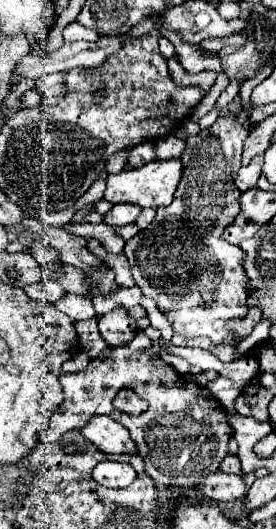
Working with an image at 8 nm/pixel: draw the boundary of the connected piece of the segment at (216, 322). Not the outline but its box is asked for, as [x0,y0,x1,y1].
[124,114,260,342]

